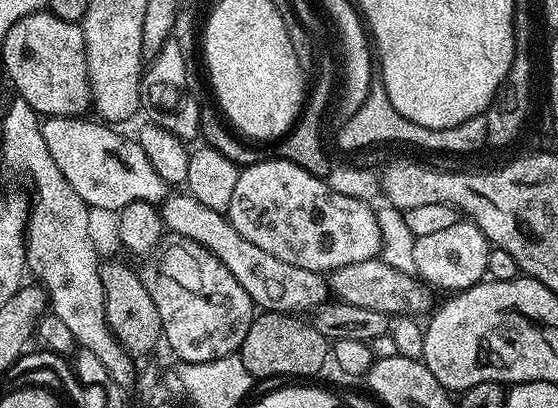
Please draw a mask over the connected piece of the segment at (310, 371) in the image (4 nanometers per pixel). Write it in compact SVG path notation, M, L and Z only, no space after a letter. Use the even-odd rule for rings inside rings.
M261 311L253 315L250 330L238 353L242 366L257 381L271 376L316 376L330 360L330 342L311 323L287 312Z

